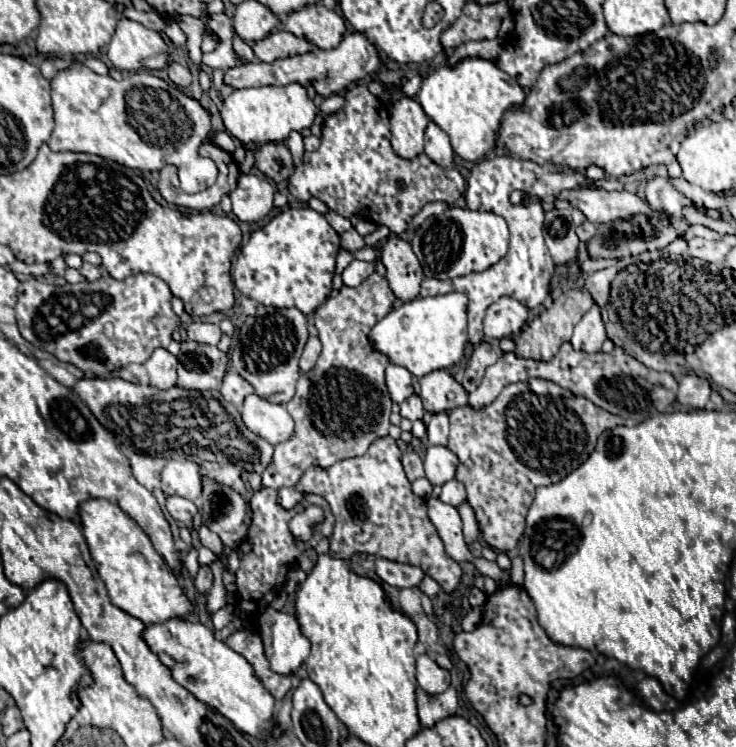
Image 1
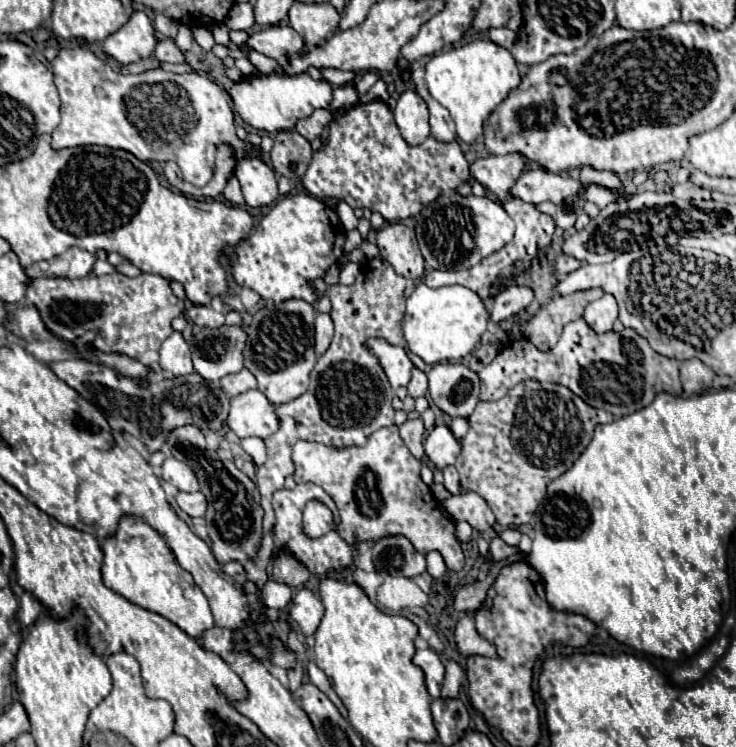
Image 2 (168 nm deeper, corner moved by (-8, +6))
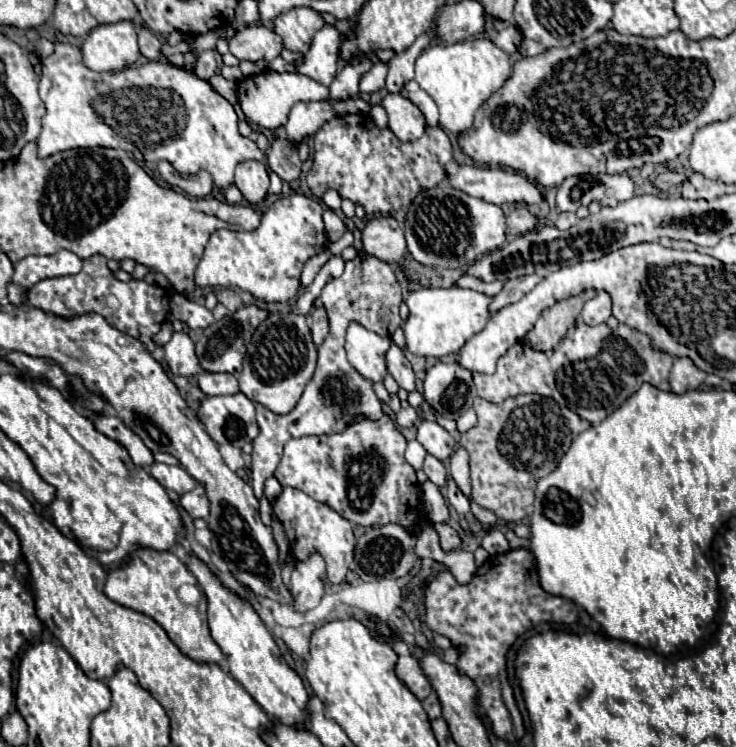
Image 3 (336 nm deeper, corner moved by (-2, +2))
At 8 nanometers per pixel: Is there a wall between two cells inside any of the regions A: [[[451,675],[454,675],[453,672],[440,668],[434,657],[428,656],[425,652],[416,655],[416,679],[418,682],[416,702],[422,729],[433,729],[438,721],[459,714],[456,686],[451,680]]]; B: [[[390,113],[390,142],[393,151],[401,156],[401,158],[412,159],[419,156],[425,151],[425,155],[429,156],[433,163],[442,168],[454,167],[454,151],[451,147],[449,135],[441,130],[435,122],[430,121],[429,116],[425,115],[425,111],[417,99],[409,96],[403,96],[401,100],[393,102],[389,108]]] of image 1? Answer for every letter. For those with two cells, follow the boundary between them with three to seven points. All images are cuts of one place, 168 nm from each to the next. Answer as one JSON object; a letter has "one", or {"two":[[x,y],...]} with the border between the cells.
{"A":{"two":[[453,684],[450,684],[439,694],[429,694],[418,687]]},"B":{"two":[[430,121],[424,129],[424,150]]}}

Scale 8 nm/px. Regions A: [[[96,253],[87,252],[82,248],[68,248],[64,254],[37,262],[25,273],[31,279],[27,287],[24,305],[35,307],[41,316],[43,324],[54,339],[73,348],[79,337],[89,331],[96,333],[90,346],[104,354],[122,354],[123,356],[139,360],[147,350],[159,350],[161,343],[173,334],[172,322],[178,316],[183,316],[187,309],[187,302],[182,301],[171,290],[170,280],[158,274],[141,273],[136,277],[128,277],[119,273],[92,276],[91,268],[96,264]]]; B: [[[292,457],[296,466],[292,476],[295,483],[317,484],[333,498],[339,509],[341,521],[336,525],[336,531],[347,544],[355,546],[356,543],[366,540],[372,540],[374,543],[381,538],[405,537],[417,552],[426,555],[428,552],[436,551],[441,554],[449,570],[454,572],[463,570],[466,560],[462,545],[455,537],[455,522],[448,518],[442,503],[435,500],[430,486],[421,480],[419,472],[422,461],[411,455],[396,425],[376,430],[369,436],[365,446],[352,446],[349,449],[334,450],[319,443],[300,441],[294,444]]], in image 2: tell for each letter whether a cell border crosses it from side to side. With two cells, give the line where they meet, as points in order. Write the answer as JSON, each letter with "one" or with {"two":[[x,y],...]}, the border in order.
{"A":{"two":[[89,275],[77,278],[39,276],[31,279]]},"B":"one"}

